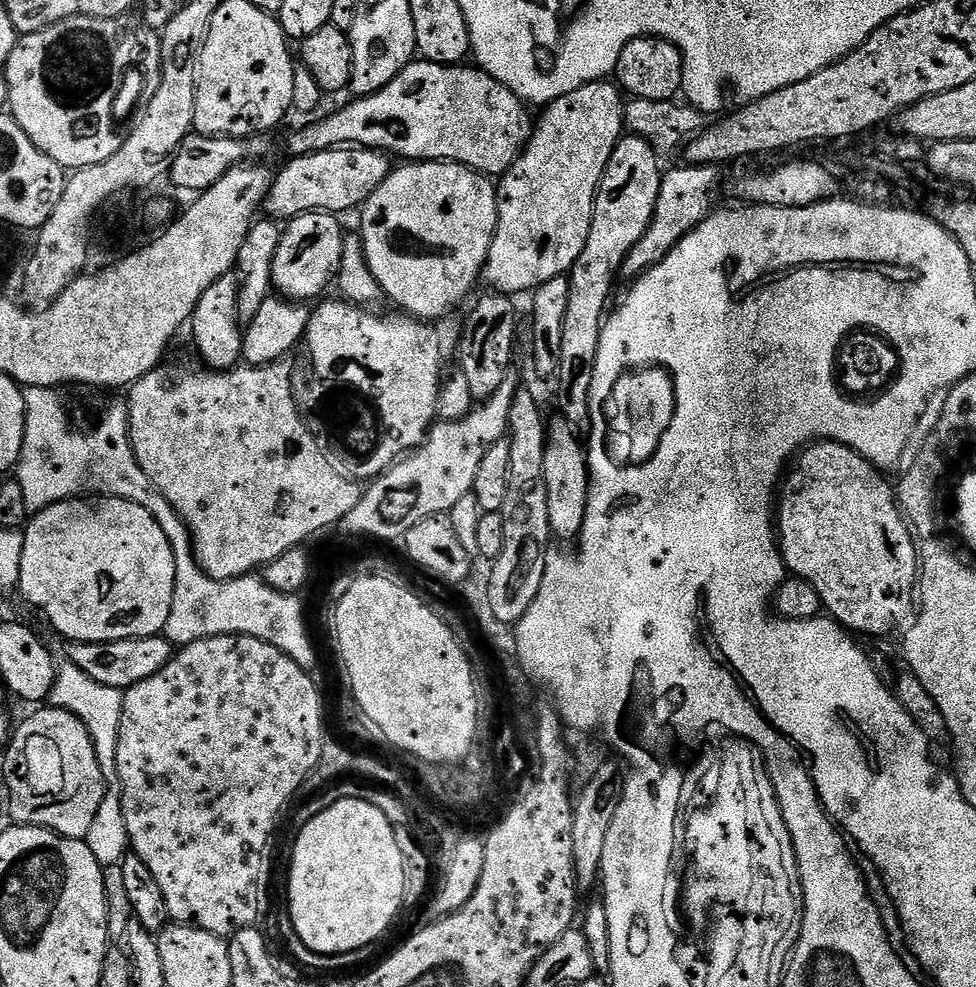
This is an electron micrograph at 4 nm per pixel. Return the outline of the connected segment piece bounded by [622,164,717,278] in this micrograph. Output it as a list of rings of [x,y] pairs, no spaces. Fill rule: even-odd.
[[[688,164],[684,168],[672,168],[660,178],[658,202],[654,206],[654,214],[646,234],[630,250],[624,260],[623,275],[635,277],[641,270],[662,259],[664,255],[686,234],[690,234],[713,211],[712,191],[716,188],[715,167],[707,164]]]

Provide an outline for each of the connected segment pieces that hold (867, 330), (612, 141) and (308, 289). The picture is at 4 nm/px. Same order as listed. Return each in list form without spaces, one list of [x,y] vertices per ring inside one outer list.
[[[848,324],[844,332],[840,332],[840,340],[836,340],[836,348],[832,348],[832,364],[828,364],[828,380],[832,380],[832,389],[844,404],[857,404],[860,408],[868,408],[880,404],[884,396],[892,396],[896,392],[896,384],[904,380],[904,352],[900,352],[900,344],[884,332],[884,328],[876,328],[876,324]]]
[[[595,80],[547,105],[541,111],[544,113],[540,120],[538,116],[535,121],[520,157],[499,177],[495,185],[498,222],[482,273],[483,283],[488,283],[489,289],[505,294],[528,294],[541,284],[571,272],[574,262],[578,262],[578,254],[582,254],[582,246],[586,246],[590,234],[594,198],[606,162],[610,162],[610,154],[614,154],[616,144],[626,132],[625,97],[615,83],[608,83],[612,82]]]
[[[307,212],[293,216],[283,225],[278,254],[272,263],[272,288],[281,297],[293,302],[309,302],[325,295],[323,292],[327,290],[328,284],[330,288],[335,281],[342,262],[342,242],[346,229],[340,225],[340,220],[339,215],[331,212]]]

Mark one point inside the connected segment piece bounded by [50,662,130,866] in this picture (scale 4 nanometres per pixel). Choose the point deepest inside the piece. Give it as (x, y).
(99, 707)

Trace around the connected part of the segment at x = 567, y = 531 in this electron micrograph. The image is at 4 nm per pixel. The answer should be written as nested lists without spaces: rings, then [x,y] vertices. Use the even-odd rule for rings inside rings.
[[[553,415],[547,421],[546,459],[542,466],[546,474],[546,506],[550,510],[550,526],[553,537],[559,540],[572,540],[583,533],[588,519],[588,490],[590,469],[585,445],[580,445],[577,429],[563,416]]]

